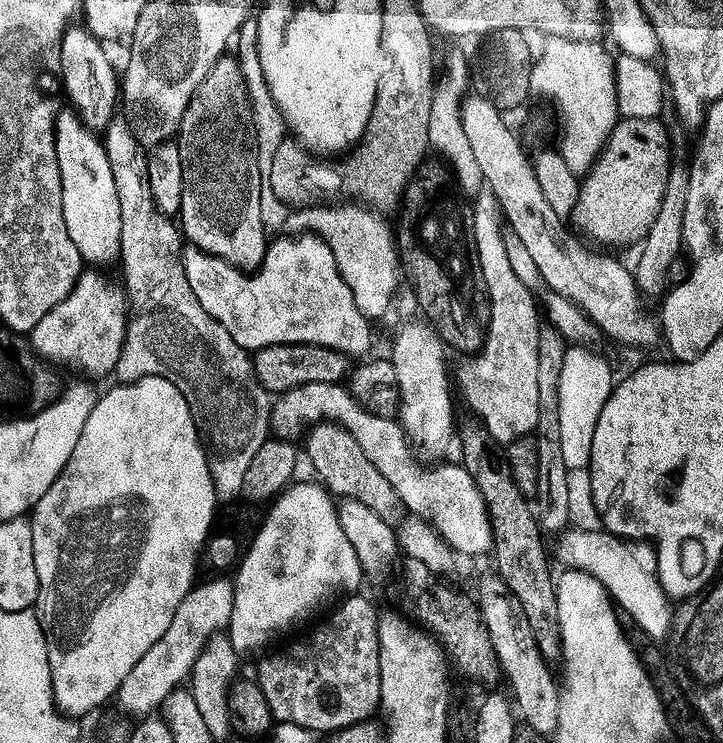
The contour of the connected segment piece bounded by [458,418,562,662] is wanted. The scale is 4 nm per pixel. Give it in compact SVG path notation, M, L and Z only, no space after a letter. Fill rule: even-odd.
M469 418L458 428L458 448L464 468L474 478L478 494L482 494L488 511L488 521L492 523L492 546L496 556L495 573L504 581L508 590L518 598L518 606L526 616L529 628L534 634L538 650L547 662L559 661L560 623L558 622L558 602L554 572L548 569L548 558L544 554L544 544L540 541L542 529L537 517L528 509L525 493L514 482L507 459L502 455L499 443L493 441L479 419Z

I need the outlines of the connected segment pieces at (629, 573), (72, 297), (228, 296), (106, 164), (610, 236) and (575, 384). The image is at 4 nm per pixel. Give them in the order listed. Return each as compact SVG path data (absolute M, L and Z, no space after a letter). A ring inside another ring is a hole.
M569 526L559 533L558 539L560 541L556 544L556 556L564 566L594 573L625 617L628 615L646 635L653 636L656 640L663 641L667 637L674 612L671 607L668 609L670 600L664 594L663 583L638 553L628 552L627 546L619 540L619 535L604 530L587 532Z
M84 270L70 294L28 334L34 348L46 346L47 361L59 359L87 370L89 377L111 375L117 366L129 321L128 295L119 283L107 280L100 270Z
M315 234L281 235L269 243L264 261L251 274L227 264L222 258L211 256L200 248L185 247L182 263L186 282L194 290L194 298L238 342L249 350L265 348L271 344L317 344L344 353L349 358L364 358L372 348L372 328L369 317L358 310L350 299L350 286L342 278L330 246Z
M75 111L56 113L56 153L58 170L62 178L62 218L66 218L66 230L74 246L78 246L81 261L92 266L104 266L115 261L120 254L122 234L122 210L118 206L118 190L114 186L114 170L110 170L110 158L104 149L103 139L80 120Z
M620 118L604 147L591 161L588 177L579 181L580 192L574 211L574 221L589 236L589 241L613 244L616 248L643 241L658 215L658 206L662 206L668 168L674 159L673 153L668 153L669 129L664 129L660 123L659 119Z
M588 346L567 347L558 378L558 438L562 462L568 468L588 468L594 426L598 426L598 414L602 414L602 406L606 406L614 387L611 366L592 350Z

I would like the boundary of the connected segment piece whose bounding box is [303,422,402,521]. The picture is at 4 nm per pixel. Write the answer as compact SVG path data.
M321 422L311 425L303 440L304 448L308 451L308 460L316 471L315 479L323 484L333 497L357 500L370 506L370 510L374 510L374 514L378 514L382 519L393 519L396 507L399 509L402 504L400 496L394 490L394 486L386 482L386 478L374 466L374 462L366 458L366 453L362 451L362 446L358 446L354 434L350 434L341 424Z

